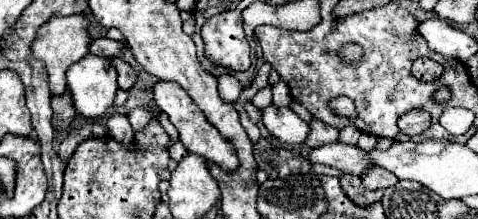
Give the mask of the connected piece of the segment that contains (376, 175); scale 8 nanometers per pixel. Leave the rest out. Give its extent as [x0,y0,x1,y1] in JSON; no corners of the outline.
[362,167,398,191]

